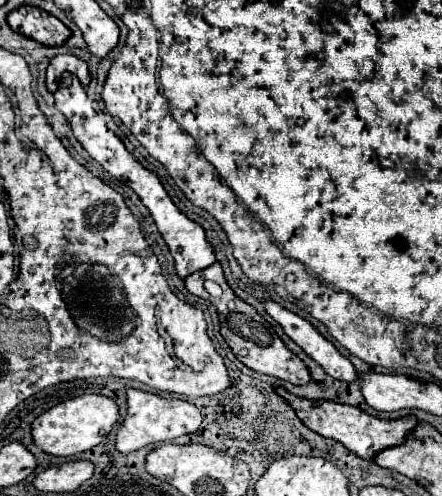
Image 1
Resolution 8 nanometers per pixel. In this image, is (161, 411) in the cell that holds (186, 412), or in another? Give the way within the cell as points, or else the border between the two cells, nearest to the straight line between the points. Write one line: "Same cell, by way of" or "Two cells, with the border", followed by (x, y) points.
Same cell, by way of (174, 414)

